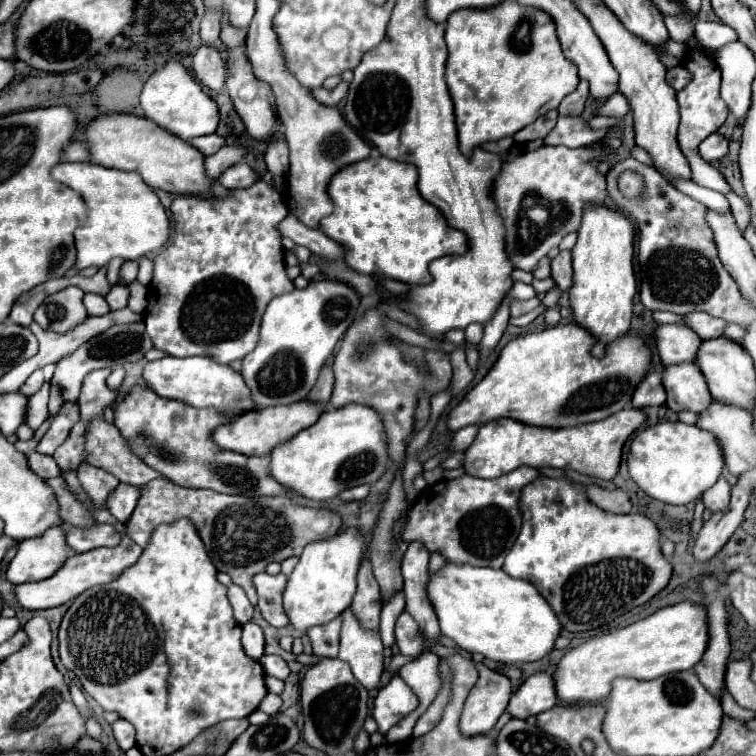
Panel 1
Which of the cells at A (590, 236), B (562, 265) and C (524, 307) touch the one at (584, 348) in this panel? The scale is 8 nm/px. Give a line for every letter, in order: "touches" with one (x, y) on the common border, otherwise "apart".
A: touches (597, 338)
B: apart
C: apart

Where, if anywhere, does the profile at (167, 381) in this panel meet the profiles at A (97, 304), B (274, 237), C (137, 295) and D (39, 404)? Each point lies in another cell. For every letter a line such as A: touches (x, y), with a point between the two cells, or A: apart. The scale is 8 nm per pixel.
A: apart
B: touches (199, 355)
C: apart
D: apart

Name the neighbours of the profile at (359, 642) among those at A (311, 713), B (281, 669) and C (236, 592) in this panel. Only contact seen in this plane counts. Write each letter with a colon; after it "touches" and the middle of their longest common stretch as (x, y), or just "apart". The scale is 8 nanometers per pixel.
A: touches (354, 676)
B: apart
C: apart

